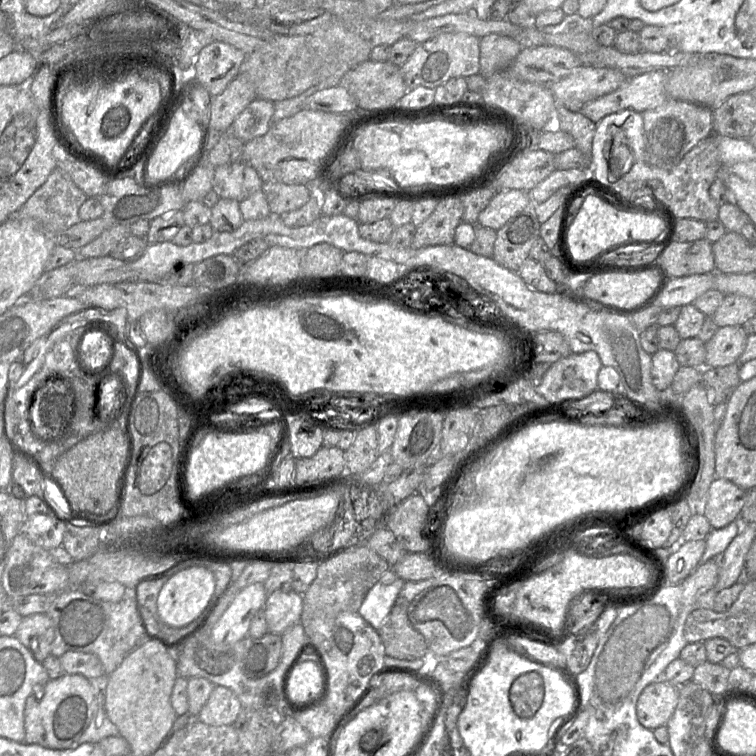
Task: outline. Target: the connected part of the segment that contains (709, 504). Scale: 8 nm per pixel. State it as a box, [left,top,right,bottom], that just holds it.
[701,477,746,529]

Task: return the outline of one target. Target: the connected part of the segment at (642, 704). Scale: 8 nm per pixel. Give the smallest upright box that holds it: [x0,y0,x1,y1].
[636,678,679,727]

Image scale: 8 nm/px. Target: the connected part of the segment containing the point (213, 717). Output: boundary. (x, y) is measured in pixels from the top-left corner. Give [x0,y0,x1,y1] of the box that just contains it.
[198,686,242,726]

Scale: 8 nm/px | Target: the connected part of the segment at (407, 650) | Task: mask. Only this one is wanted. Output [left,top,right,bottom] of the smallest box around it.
[377,579,435,661]

